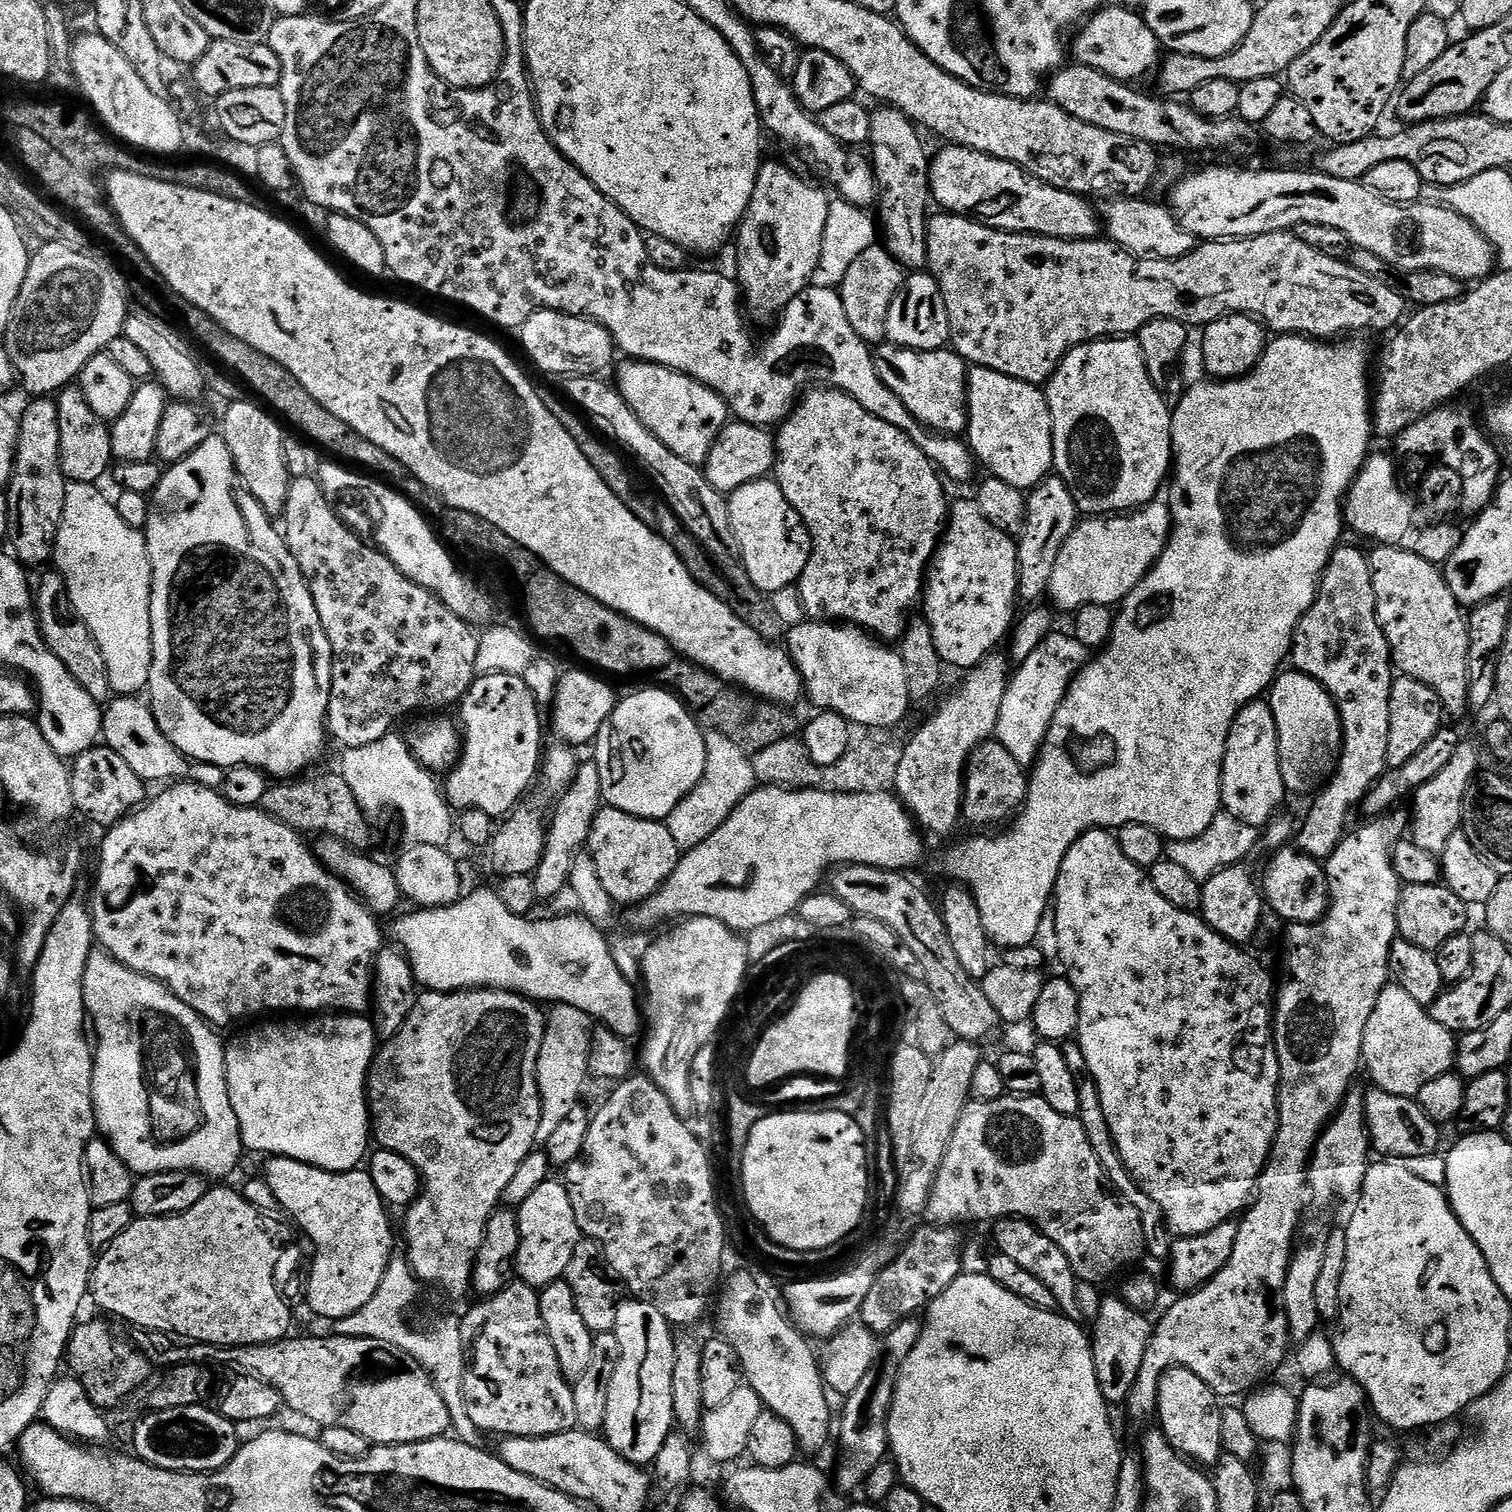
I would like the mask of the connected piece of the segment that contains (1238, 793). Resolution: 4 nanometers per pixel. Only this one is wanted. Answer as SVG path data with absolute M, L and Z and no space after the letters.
M1263 699L1241 708L1230 726L1224 765L1220 775L1220 802L1223 811L1256 829L1263 829L1281 811L1286 789L1279 765L1278 727L1271 706Z

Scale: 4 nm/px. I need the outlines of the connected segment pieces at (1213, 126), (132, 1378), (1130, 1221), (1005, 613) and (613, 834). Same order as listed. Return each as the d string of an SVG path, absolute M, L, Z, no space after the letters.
M1072 62L1051 73L1046 84L1046 92L1047 88L1047 99L1062 110L1066 110L1066 114L1082 122L1090 122L1090 126L1122 134L1126 138L1153 145L1160 150L1236 148L1239 144L1250 143L1257 132L1253 125L1239 118L1211 120L1209 116L1198 114L1192 109L1191 103L1181 102L1176 98L1147 96L1144 92L1135 92L1132 89L1135 87L1131 83L1110 78L1105 72L1099 72L1085 64Z
M92 1320L89 1324L80 1322L72 1329L66 1364L72 1367L71 1375L84 1387L90 1402L94 1402L94 1406L101 1410L118 1407L120 1400L126 1399L131 1392L138 1391L140 1387L143 1389L153 1379L154 1373L154 1366L138 1349L129 1341L127 1344L119 1340L112 1333L111 1326L100 1320Z
M1006 1094L994 1102L972 1100L964 1107L958 1126L954 1126L954 1138L950 1138L946 1158L942 1158L942 1166L934 1178L926 1209L927 1223L941 1226L965 1226L979 1220L995 1222L1003 1216L1019 1216L1038 1226L1070 1258L1077 1281L1103 1285L1103 1280L1118 1275L1127 1264L1146 1256L1140 1215L1108 1183L1082 1122L1075 1116L1058 1114L1039 1094Z
M975 499L960 500L951 505L942 539L932 556L926 573L922 593L923 619L927 620L934 634L934 646L949 669L967 670L982 662L1000 644L1000 639L1009 635L1017 619L1018 605L1018 550L1017 541L1009 533L994 526L982 514Z
M607 806L601 807L594 818L587 847L594 858L594 866L598 866L598 878L602 878L606 894L610 894L610 898L620 906L647 900L666 882L666 878L670 878L682 855L664 822L638 818L634 814L626 814L622 810Z

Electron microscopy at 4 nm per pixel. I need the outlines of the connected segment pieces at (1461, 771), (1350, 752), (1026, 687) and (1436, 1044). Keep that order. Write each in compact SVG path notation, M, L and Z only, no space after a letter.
M1462 742L1458 750L1454 750L1450 762L1446 762L1446 766L1442 766L1442 770L1438 770L1438 774L1434 774L1430 782L1416 789L1416 805L1412 808L1412 816L1410 812L1410 836L1418 846L1422 846L1422 850L1437 854L1444 852L1446 842L1450 842L1452 835L1461 831L1462 821L1466 816L1466 797L1481 771L1479 768L1479 750L1468 742Z
M1337 547L1336 553L1332 555L1332 560L1328 564L1328 569L1324 571L1324 577L1320 579L1320 591L1316 594L1316 601L1310 606L1310 610L1306 610L1306 614L1298 622L1298 626L1294 630L1294 638L1292 639L1292 651L1290 653L1290 664L1293 669L1302 674L1309 675L1321 684L1333 697L1336 702L1337 710L1340 712L1340 718L1343 722L1344 741L1343 751L1340 753L1339 763L1336 770L1328 777L1326 783L1319 789L1318 795L1312 801L1312 809L1308 812L1308 817L1304 820L1304 825L1299 825L1298 831L1294 836L1295 847L1301 852L1312 856L1315 860L1321 862L1327 861L1330 854L1334 854L1334 850L1344 841L1346 833L1349 831L1348 823L1352 820L1352 811L1359 809L1364 803L1366 794L1375 786L1384 775L1388 768L1388 759L1386 758L1386 746L1390 742L1390 690L1392 689L1392 681L1394 679L1394 661L1392 659L1392 651L1388 645L1386 634L1382 630L1382 626L1378 620L1376 613L1376 594L1374 592L1374 578L1372 577L1372 561L1367 551L1363 552L1360 548L1344 548Z
M1053 631L1052 635L1046 638L1046 642L1042 642L1042 646L1038 646L1038 650L1030 654L1030 658L1019 661L1017 668L1020 669L1011 673L1006 698L1002 698L1002 710L998 713L994 739L1006 746L1010 755L1026 770L1035 765L1054 714L1078 671L1076 637L1064 632Z
M1389 982L1378 994L1374 1014L1366 1022L1366 1034L1362 1038L1362 1064L1372 1075L1372 1084L1386 1090L1386 1094L1415 1097L1434 1078L1453 1071L1456 1063L1457 1037L1446 1026L1434 1022L1431 1011L1425 1005L1414 1002L1406 990L1395 982Z

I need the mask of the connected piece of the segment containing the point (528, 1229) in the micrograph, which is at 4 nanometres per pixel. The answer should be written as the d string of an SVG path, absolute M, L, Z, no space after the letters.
M549 1178L522 1202L516 1212L518 1218L518 1250L514 1272L523 1283L542 1290L547 1284L564 1279L566 1266L574 1255L574 1246L582 1239L578 1218L574 1218L574 1206L570 1206L570 1194L559 1179Z

